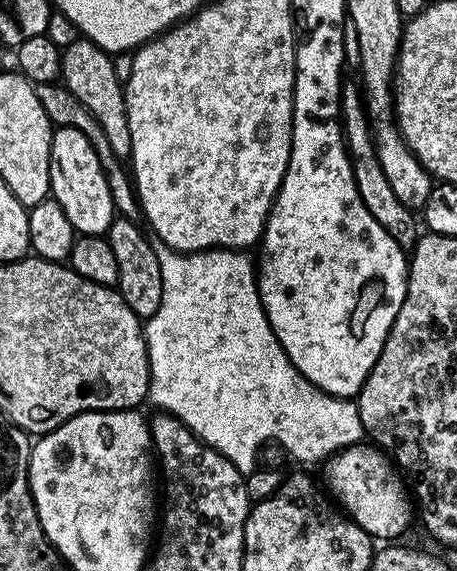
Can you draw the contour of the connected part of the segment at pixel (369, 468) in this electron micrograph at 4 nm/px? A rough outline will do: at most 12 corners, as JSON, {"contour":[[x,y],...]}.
{"contour":[[376,444],[324,461],[324,487],[374,541],[415,520],[396,463]]}

